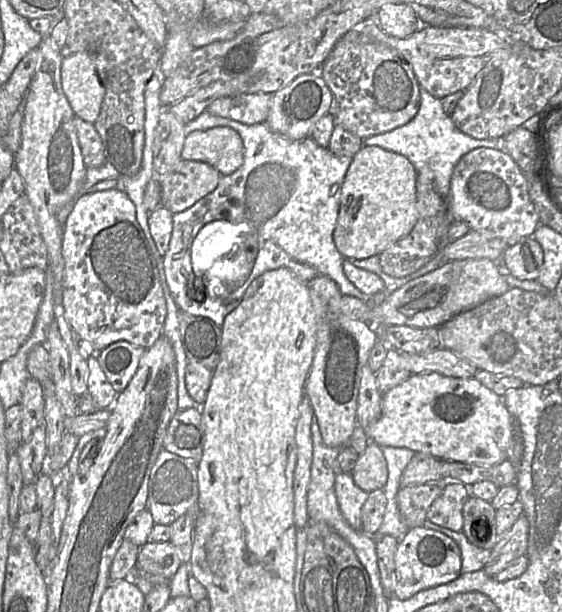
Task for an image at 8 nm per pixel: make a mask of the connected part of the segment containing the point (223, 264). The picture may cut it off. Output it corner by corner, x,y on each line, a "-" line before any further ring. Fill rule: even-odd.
208,111
202,112
196,118
186,123
184,126
184,133
187,136
193,131
208,130
213,127
220,126
230,127
240,135
243,142
243,163
232,174
220,176
217,187
211,193
198,200
188,209
173,214
172,234
168,250
163,256
163,267
167,286
177,307
190,315
209,318
221,327
224,323
225,317
240,304
247,288
254,279
269,270
275,270
282,267
289,269
303,282
309,282
311,279
319,275
329,277
337,284
342,295
356,297
364,302
369,299
369,295
362,293
346,277
343,271
343,261
346,258
344,258
344,256
338,251
333,239
333,233
339,215
341,187
353,157
337,156
328,148
319,146
311,136
301,140
293,140
272,131
266,123
246,125
230,118
214,116

